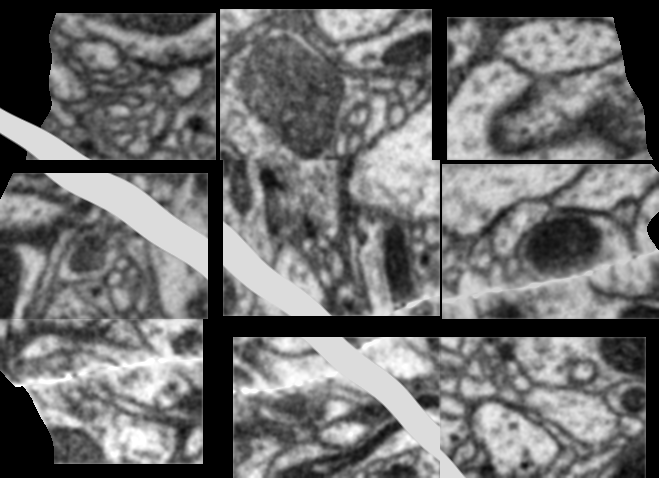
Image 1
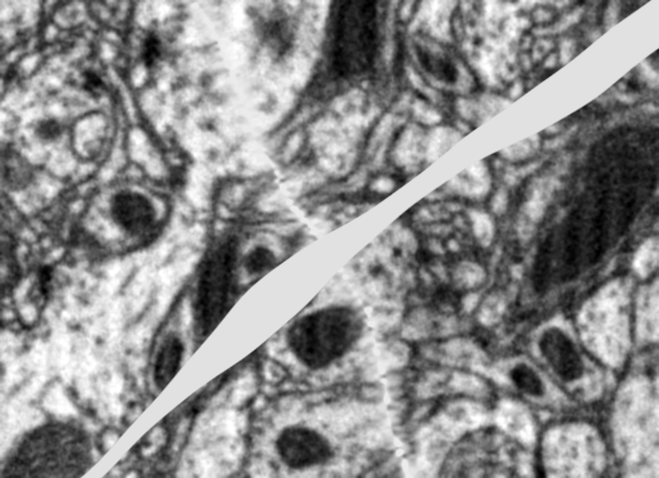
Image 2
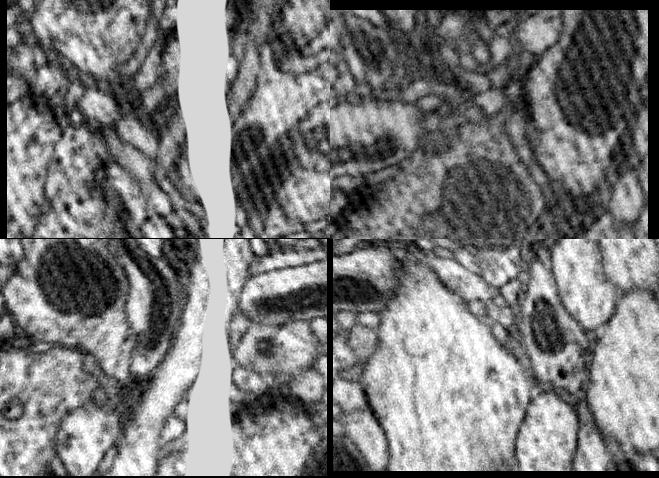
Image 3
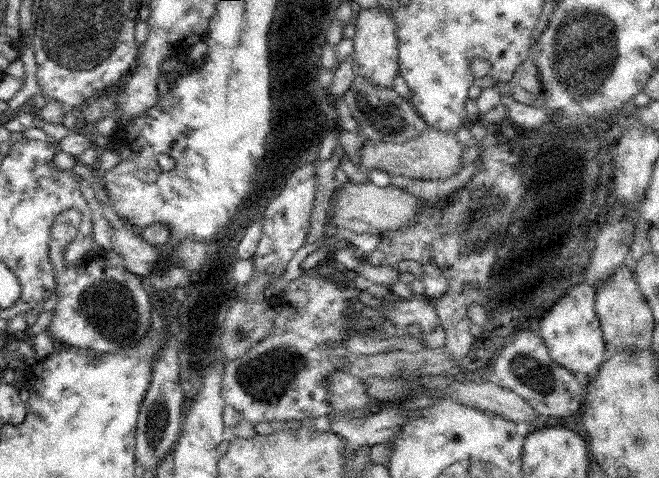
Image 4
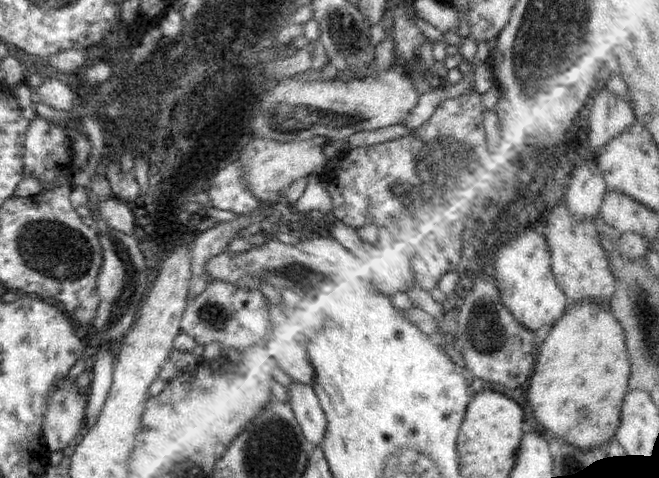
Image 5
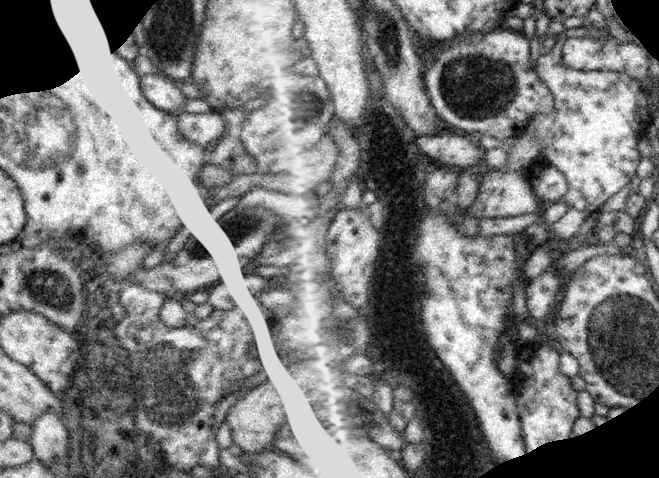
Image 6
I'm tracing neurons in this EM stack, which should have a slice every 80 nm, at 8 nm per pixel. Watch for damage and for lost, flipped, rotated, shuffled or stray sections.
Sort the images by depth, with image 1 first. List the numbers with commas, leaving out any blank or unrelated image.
1, 3, 5, 6, 4, 2

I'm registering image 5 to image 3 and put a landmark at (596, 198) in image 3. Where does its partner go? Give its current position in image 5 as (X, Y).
(558, 172)

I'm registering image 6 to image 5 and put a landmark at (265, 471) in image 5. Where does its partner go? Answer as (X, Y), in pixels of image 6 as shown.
(167, 17)

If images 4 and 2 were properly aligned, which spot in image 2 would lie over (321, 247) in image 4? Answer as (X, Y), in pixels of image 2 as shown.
(360, 178)

